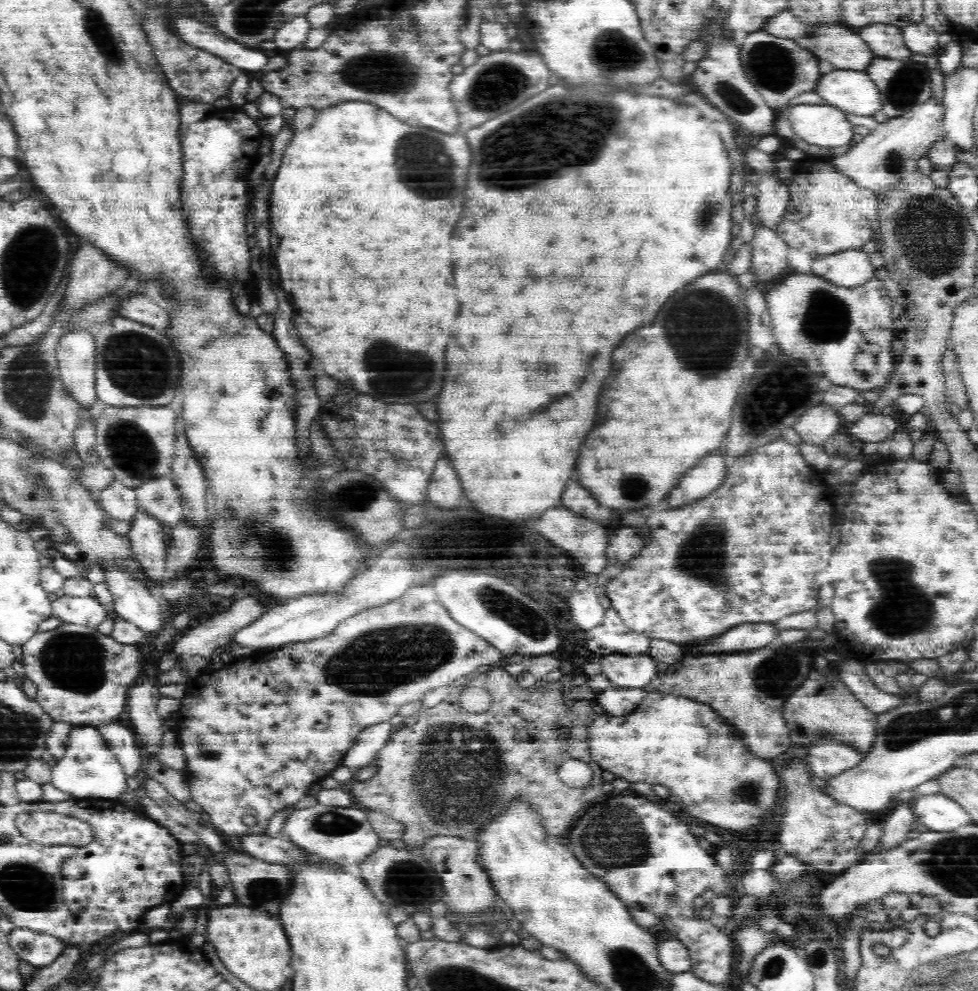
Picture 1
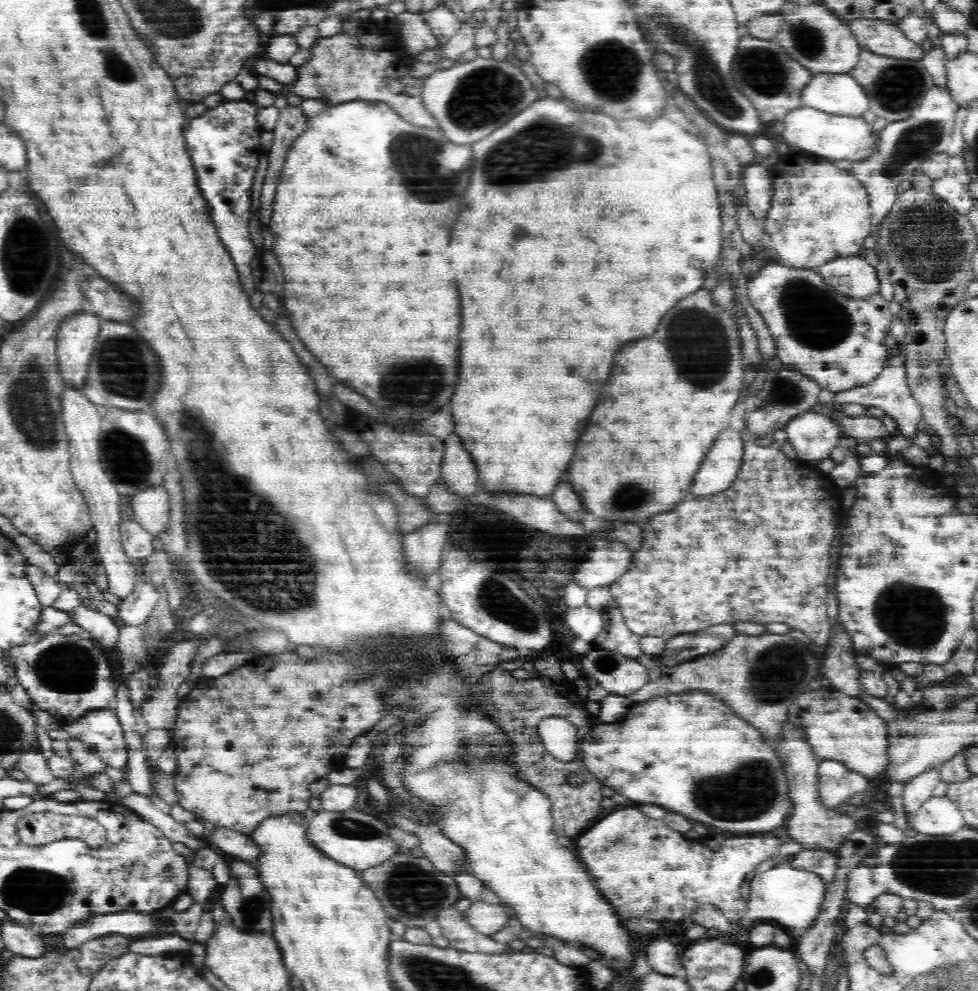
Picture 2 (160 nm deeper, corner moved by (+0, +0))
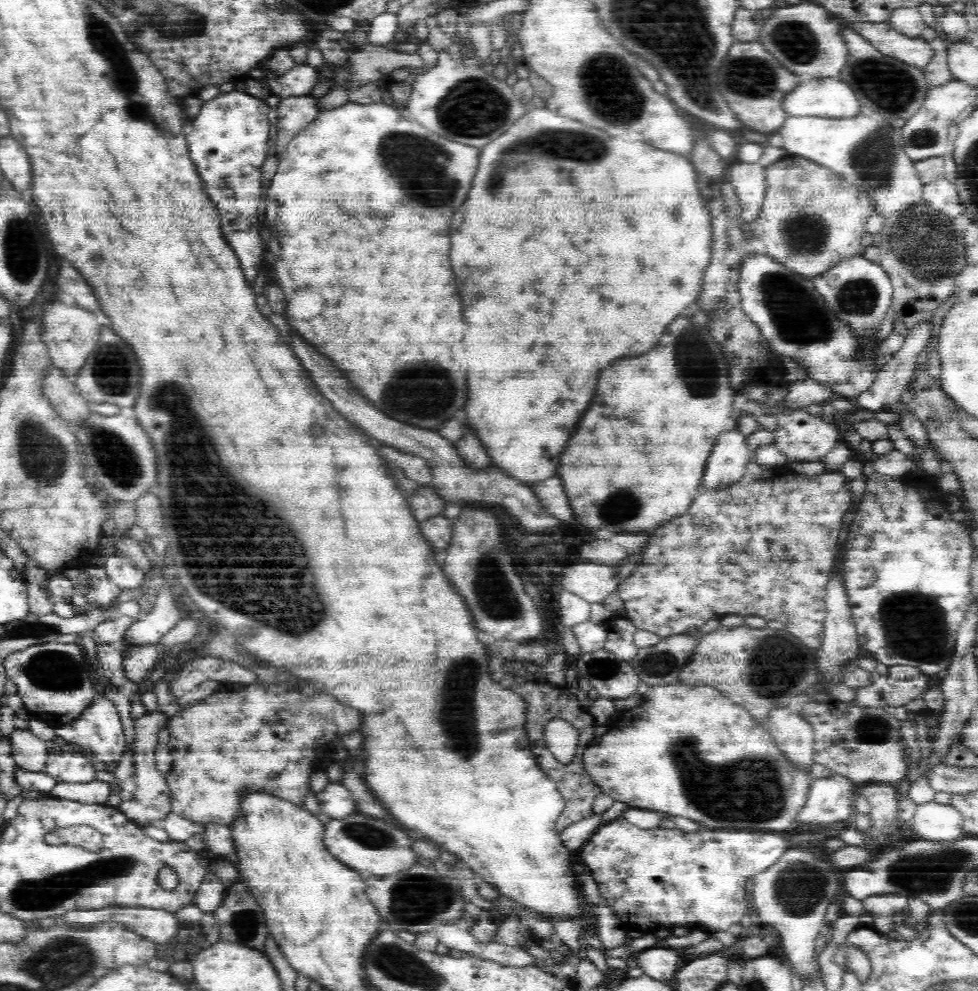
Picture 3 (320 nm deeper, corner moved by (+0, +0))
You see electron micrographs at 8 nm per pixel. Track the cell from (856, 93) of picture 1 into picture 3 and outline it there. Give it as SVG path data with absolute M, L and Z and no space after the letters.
M820 78L799 84L784 100L787 116L853 117L860 110L854 90L838 78Z

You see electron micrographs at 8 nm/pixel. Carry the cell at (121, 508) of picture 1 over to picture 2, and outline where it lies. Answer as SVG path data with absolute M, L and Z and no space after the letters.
M122 515L120 522L121 543L125 553L128 554L129 563L136 566L145 564L147 558L152 554L152 540L155 535L150 534L138 524L134 517Z

